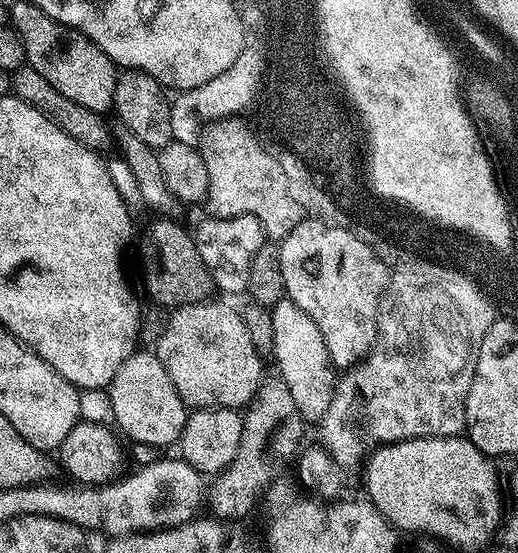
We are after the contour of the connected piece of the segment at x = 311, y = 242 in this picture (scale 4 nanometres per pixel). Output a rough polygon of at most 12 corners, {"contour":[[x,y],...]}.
{"contour":[[307,218],[281,239],[287,297],[334,367],[376,341],[387,268]]}

